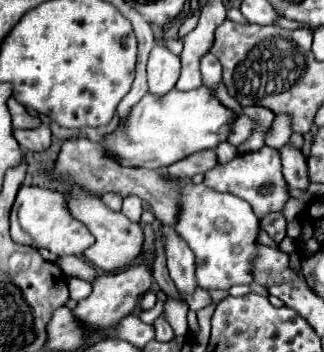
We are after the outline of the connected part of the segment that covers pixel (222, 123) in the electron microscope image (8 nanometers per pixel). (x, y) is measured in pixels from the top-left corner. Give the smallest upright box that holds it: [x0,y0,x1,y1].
[105,86,237,168]

